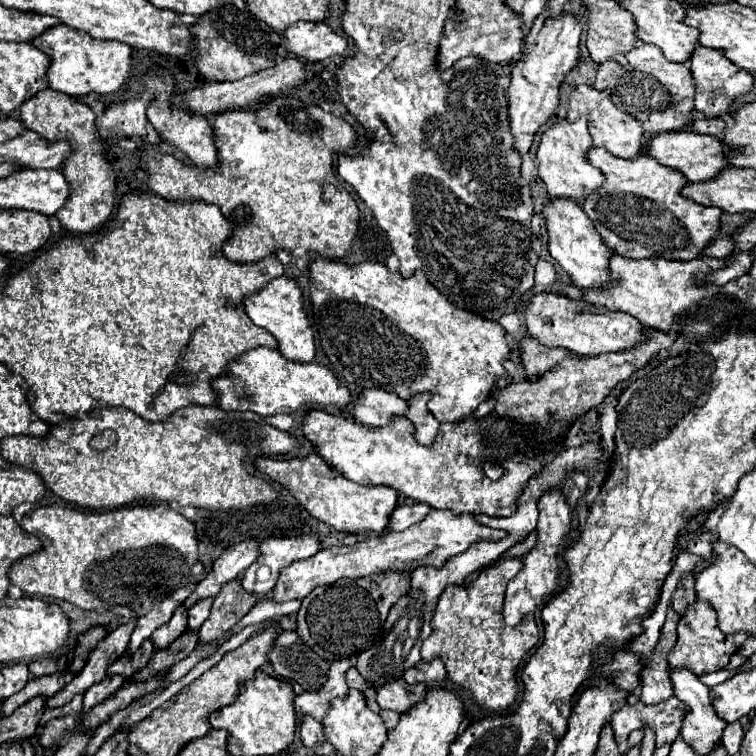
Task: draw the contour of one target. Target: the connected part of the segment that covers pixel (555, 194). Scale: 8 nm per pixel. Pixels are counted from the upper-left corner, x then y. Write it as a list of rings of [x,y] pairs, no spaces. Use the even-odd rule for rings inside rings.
[[[580,118],[578,122],[560,120],[542,134],[536,152],[538,174],[544,180],[550,198],[570,198],[580,202],[604,186],[604,174],[598,168],[594,168],[590,160],[586,160],[590,148],[592,148],[592,136],[588,132],[588,122],[584,118]]]

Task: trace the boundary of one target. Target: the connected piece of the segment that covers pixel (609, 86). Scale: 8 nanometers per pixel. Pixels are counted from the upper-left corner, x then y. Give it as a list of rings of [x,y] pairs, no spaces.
[[[640,42],[632,52],[628,52],[626,58],[626,66],[620,66],[616,60],[600,64],[594,86],[598,90],[608,90],[612,94],[612,102],[622,112],[628,112],[630,116],[640,120],[644,130],[654,136],[692,126],[696,90],[690,66],[666,60],[660,48],[644,42]]]

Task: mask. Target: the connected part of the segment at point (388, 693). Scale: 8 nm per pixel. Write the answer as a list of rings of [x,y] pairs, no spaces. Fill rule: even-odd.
[[[402,678],[392,682],[392,684],[386,684],[378,690],[378,696],[376,696],[376,702],[380,704],[382,710],[392,710],[392,712],[398,712],[398,714],[404,714],[408,712],[412,706],[416,706],[418,702],[422,702],[426,698],[426,692],[428,692],[428,686],[424,684],[416,684],[416,686],[408,686]]]

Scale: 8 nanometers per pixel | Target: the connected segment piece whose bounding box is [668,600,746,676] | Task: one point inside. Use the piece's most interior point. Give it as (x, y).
(701, 647)

